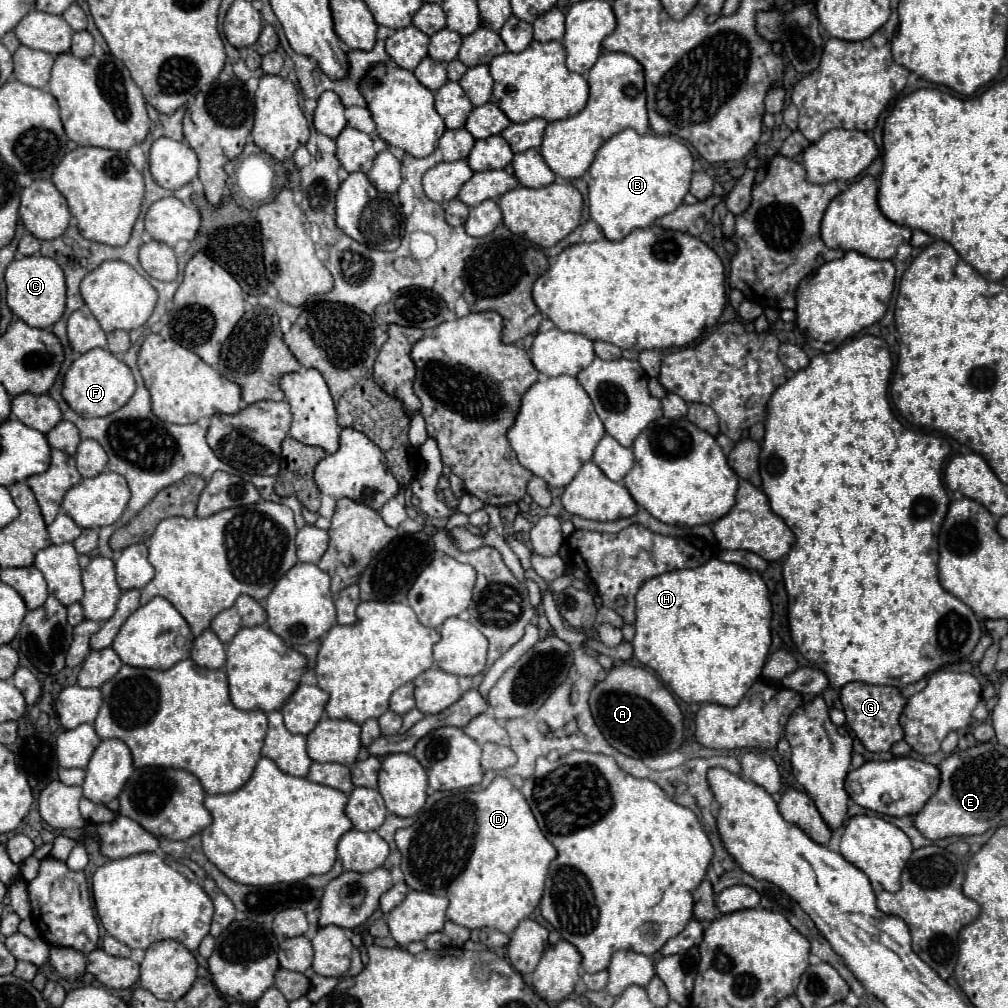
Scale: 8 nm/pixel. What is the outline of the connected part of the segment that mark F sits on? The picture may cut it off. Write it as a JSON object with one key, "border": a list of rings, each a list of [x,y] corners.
{"border":[[[94,348],[78,356],[66,372],[62,396],[68,406],[84,418],[100,418],[122,408],[134,394],[136,382],[130,368],[106,348]]]}

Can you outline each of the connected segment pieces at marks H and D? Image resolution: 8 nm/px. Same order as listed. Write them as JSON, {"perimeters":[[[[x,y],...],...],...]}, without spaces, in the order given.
{"perimeters":[[[[712,558],[694,570],[672,570],[640,586],[636,594],[633,658],[642,666],[652,668],[660,680],[688,704],[714,702],[736,706],[762,674],[772,642],[770,620],[772,604],[762,576],[756,570],[744,570],[742,566]]],[[[496,776],[486,790],[456,792],[422,812],[414,826],[396,832],[396,844],[402,852],[402,872],[412,890],[444,894],[450,900],[448,920],[474,928],[494,928],[512,934],[520,920],[528,918],[540,904],[544,880],[556,848],[546,840],[522,792],[504,776]]]]}

